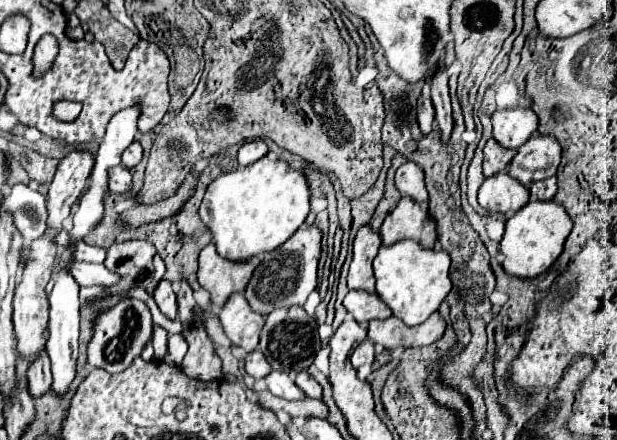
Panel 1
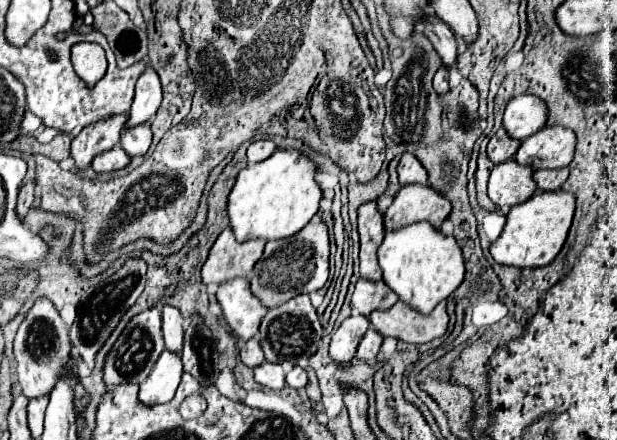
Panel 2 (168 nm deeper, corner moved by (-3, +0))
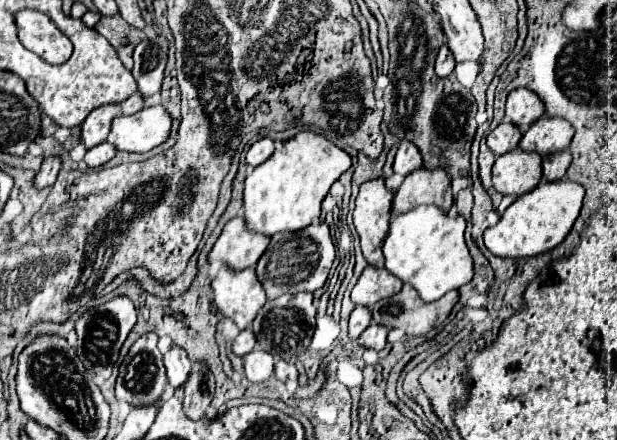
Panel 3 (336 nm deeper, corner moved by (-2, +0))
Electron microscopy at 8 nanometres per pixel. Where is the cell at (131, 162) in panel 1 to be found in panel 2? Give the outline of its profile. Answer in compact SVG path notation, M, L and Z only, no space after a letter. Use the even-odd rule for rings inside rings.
M143 122L131 128L125 128L121 132L121 148L129 154L129 156L145 156L149 146L153 140L153 132L151 132L151 122Z

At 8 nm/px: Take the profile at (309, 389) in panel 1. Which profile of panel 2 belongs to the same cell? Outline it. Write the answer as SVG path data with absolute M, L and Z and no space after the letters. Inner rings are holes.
M295 366L295 368L291 368L291 372L287 372L285 382L291 388L305 388L307 386L307 372L301 366Z

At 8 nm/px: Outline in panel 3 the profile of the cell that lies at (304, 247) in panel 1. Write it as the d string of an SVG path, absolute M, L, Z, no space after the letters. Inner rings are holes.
M314 222L298 232L280 232L270 236L270 246L256 264L256 274L266 290L268 300L280 298L282 294L316 292L324 286L330 266L334 262L334 242L324 222Z

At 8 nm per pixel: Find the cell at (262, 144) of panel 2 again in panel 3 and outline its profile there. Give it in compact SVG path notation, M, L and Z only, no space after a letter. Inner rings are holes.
M262 138L262 140L258 140L258 142L254 142L254 144L250 146L250 150L248 150L248 154L246 154L246 162L254 168L254 166L266 162L266 160L272 156L272 152L274 152L274 142L272 142L272 138Z

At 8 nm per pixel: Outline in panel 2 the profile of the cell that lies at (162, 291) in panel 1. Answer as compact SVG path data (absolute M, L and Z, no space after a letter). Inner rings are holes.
M163 306L161 316L163 316L165 348L173 354L181 354L181 348L183 348L183 318L179 316L179 310L175 310L173 306Z

